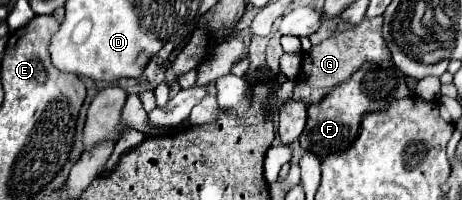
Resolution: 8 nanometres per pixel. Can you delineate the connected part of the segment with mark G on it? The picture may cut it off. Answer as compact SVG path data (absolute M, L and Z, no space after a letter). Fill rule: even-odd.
M381 17L365 19L363 23L341 31L335 37L325 39L323 43L311 47L309 53L303 53L303 63L301 71L295 77L295 89L293 89L293 99L303 101L307 107L313 103L319 103L323 97L327 97L337 85L345 83L351 79L355 69L359 69L363 63L379 63L391 59L391 53L381 37Z

